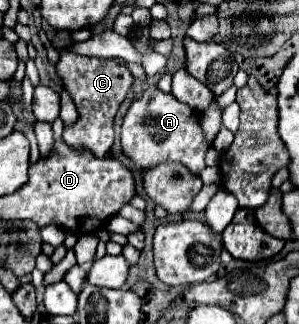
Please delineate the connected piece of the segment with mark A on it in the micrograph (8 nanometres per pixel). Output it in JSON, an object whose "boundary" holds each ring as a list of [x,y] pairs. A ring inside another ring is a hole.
{"boundary":[[[149,87],[137,101],[133,101],[123,117],[121,151],[141,173],[163,161],[179,161],[199,177],[205,169],[207,149],[209,143],[201,129],[201,115],[177,101],[171,93],[161,93],[157,87]]]}

